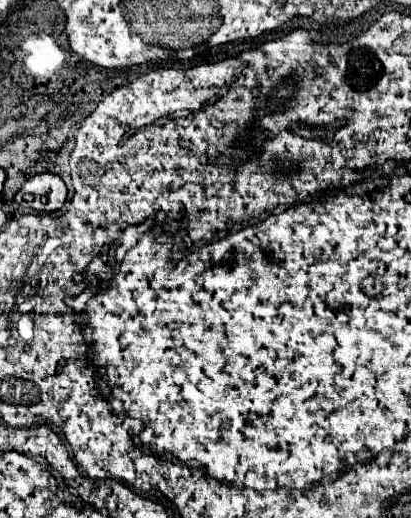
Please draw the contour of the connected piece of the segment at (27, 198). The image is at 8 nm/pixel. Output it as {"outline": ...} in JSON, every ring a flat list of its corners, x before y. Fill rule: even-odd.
{"outline":[[38,173,30,177,16,193,16,203,34,211,58,211,66,201,66,185,54,173],[42,197,48,201,44,203]]}

